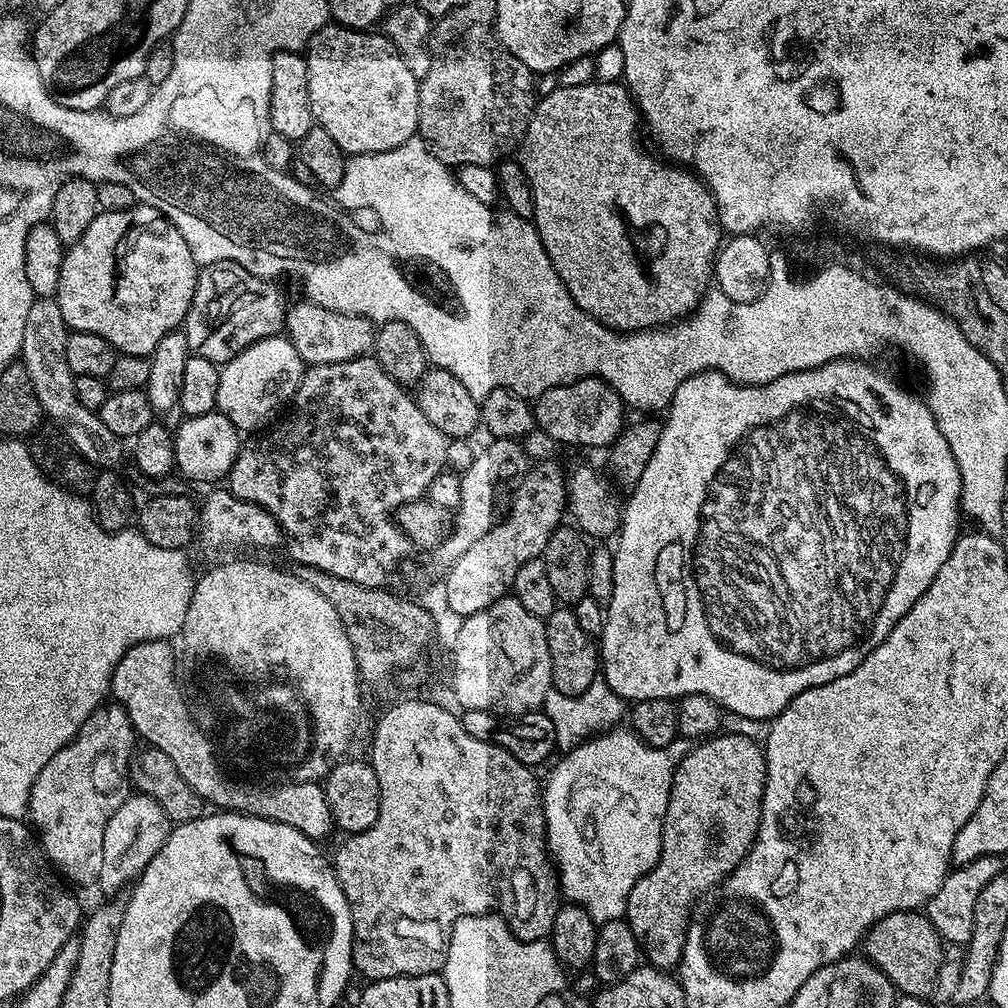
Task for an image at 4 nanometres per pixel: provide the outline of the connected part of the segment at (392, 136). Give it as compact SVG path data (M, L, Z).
M329 22L320 28L306 45L308 89L313 121L338 142L349 157L366 158L375 152L389 152L418 132L418 94L420 81L414 78L410 66L398 54L388 37L372 30L344 28Z

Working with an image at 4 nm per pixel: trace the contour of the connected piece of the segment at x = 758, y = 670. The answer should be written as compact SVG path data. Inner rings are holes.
M845 358L835 360L829 364L823 364L821 368L802 370L794 374L786 374L769 384L737 384L729 376L721 372L699 372L697 376L686 378L682 386L674 394L672 403L666 409L663 417L658 446L654 448L654 454L650 456L650 462L646 462L646 470L642 470L642 478L631 489L632 497L626 500L622 508L622 523L618 533L618 539L614 544L614 594L606 605L604 617L604 631L598 637L598 655L602 661L602 678L608 683L609 689L621 697L625 702L637 700L649 700L650 698L662 698L671 700L690 694L706 694L720 705L721 709L727 710L734 715L746 715L748 718L771 721L780 711L790 703L795 696L802 694L808 688L822 686L834 678L842 678L850 674L868 655L870 655L880 643L890 634L890 630L896 625L907 612L912 609L914 602L922 598L922 594L934 582L938 570L946 562L946 558L956 545L958 533L961 531L962 507L960 497L960 471L956 465L954 454L946 442L946 438L938 430L936 420L928 409L927 403L920 400L912 392L904 388L896 388L896 384L888 376L883 376L876 368L871 368L868 362L860 358Z

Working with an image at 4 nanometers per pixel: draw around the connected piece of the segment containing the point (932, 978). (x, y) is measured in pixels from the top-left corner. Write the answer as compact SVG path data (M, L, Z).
M920 910L895 912L882 918L862 941L862 952L892 980L897 993L928 998L936 991L936 979L946 959L946 945L938 930Z

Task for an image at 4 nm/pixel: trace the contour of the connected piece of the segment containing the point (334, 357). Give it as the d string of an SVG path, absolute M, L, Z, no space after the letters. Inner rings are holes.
M301 299L301 304L293 303L284 317L286 338L298 350L305 365L333 364L357 360L362 355L371 353L374 348L374 324L358 314L342 314L338 310L326 310L311 300Z

